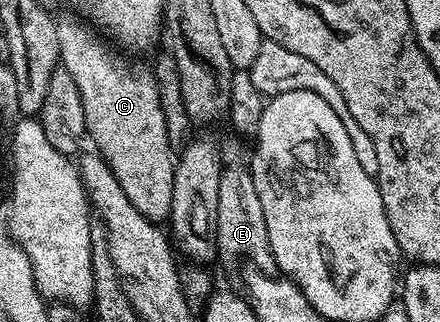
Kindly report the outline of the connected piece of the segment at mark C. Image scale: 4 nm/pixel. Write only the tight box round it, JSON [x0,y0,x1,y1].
[57,19,175,222]

